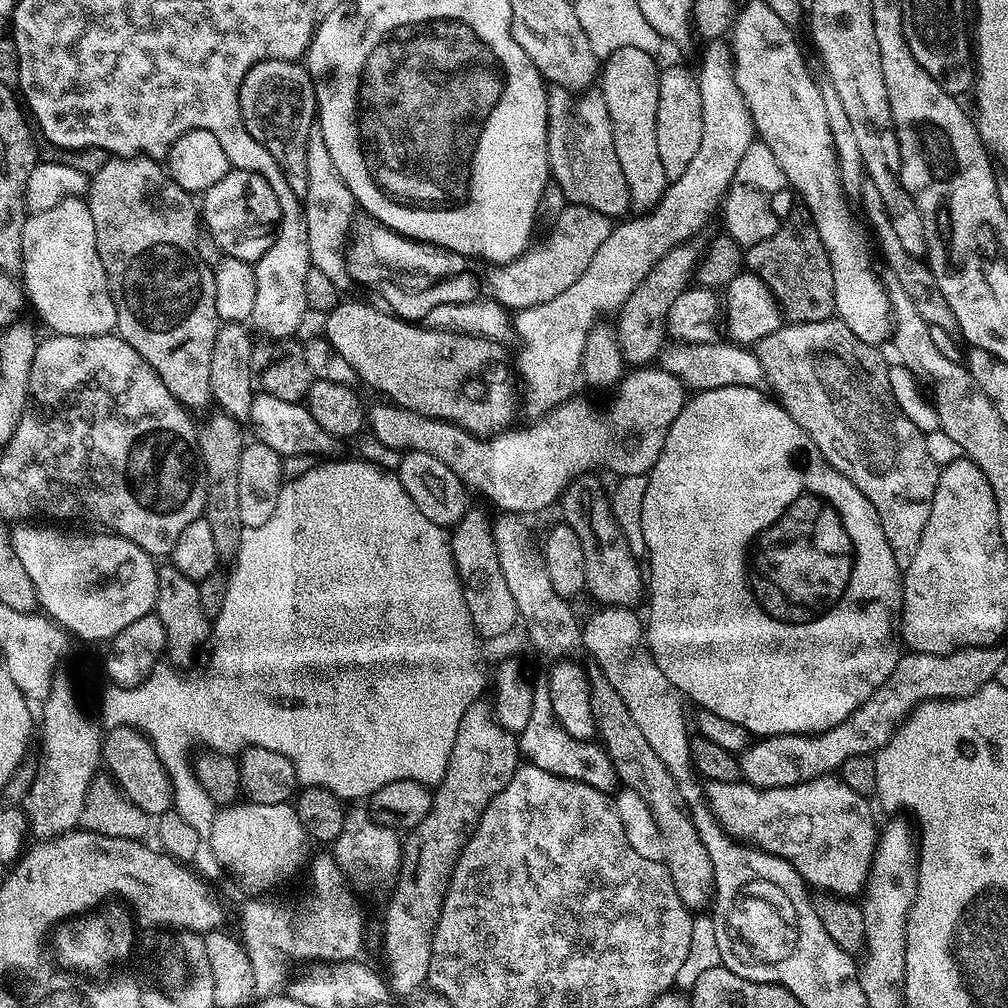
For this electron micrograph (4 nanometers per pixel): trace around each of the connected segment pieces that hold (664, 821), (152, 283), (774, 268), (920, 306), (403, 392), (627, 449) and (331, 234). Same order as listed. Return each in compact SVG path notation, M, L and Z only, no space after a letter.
M594 662L583 665L585 678L590 686L590 710L594 710L596 719L596 736L616 771L617 781L621 785L633 788L650 806L650 814L654 814L654 822L658 826L658 834L662 834L662 860L670 870L670 878L674 882L674 890L682 898L684 905L690 910L704 910L714 899L714 866L710 866L710 856L698 838L698 832L691 816L688 815L684 799L680 797L674 778L670 778L670 770L662 766L662 758L654 754L650 742L642 730L630 718L630 710L626 710L626 702L614 686L610 686L606 674Z
M138 155L112 156L108 159L106 166L102 166L102 170L98 170L96 175L91 177L90 189L86 196L90 218L94 218L98 258L102 258L104 264L107 264L108 273L112 275L112 291L115 292L116 302L120 309L120 320L116 323L115 329L127 344L134 346L134 350L138 350L138 354L142 354L142 358L154 369L158 374L158 378L162 378L166 390L170 390L173 398L189 410L204 408L207 404L211 405L213 403L212 391L210 390L210 357L214 354L214 338L218 338L222 327L218 306L216 305L214 270L210 266L206 266L206 262L202 262L202 258L198 254L198 246L196 245L198 204L197 201L195 204L192 200L195 200L193 193L186 191L182 186L178 186L178 182L172 180L167 167L161 161L152 160L149 156Z
M803 206L797 208L797 212L790 213L785 220L783 217L777 223L774 234L770 234L770 238L757 244L747 245L742 256L742 264L747 271L753 272L772 291L772 297L776 299L776 304L780 307L785 321L793 324L805 324L806 322L831 320L836 310L832 262L807 208Z
M878 191L876 196L861 196L858 204L860 208L864 207L864 216L868 219L877 242L880 243L880 252L889 266L887 269L898 278L903 289L914 302L918 313L922 314L922 318L930 328L938 326L953 334L959 333L960 327L954 318L954 310L950 310L950 302L946 302L946 294L942 294L942 289L938 286L938 278L934 278L927 259L910 254L904 249L903 243L897 237L894 226L890 222L890 214L886 214L886 201L882 199L882 193Z
M340 302L335 309L327 313L323 317L324 332L323 335L330 342L330 346L334 346L334 350L338 350L338 354L342 354L342 358L346 358L346 362L350 362L350 366L354 366L357 381L369 384L376 392L381 392L381 397L387 398L393 404L401 404L404 408L414 410L423 416L429 416L435 420L449 420L458 426L462 426L466 431L472 432L475 436L490 436L501 430L507 429L508 415L512 412L512 384L508 381L508 372L510 376L510 364L504 361L504 352L499 343L493 342L486 337L465 336L462 333L452 331L437 331L434 328L421 326L419 323L408 323L405 320L392 314L388 310L371 308L368 304L345 304Z
M656 367L629 371L618 385L618 396L612 406L612 457L608 460L617 477L647 476L651 472L654 462L658 462L658 454L662 454L674 418L678 418L689 399L690 392L683 381L667 367Z
M313 126L308 139L306 158L308 174L307 192L302 198L306 220L307 241L311 267L322 270L330 278L334 286L343 289L346 280L346 245L349 243L348 231L352 228L352 219L358 213L356 199L350 194L350 186L338 174L338 166L334 166L334 158L330 158L330 150L326 150L326 142L322 130Z

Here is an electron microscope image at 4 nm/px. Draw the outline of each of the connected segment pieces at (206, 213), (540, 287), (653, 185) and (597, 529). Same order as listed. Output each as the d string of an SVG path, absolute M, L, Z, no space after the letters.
M241 168L229 170L222 182L214 182L202 194L202 224L207 235L218 242L225 256L239 260L257 262L269 250L272 239L277 233L280 221L280 208L274 198L274 190L256 172Z
M568 204L561 216L553 225L544 244L529 247L520 257L508 264L491 269L488 282L493 290L491 295L508 310L519 310L538 306L542 302L550 302L562 290L568 289L590 266L598 246L606 242L614 224L609 217L598 214L598 210L590 210L581 204Z
M622 46L614 50L602 64L598 76L598 91L604 97L606 110L610 110L610 122L614 134L614 150L618 153L618 162L622 162L622 174L626 174L626 184L631 188L632 200L640 210L651 210L668 189L669 181L666 170L662 170L662 161L658 159L658 78L661 65L646 50L638 50L638 46Z
M581 474L568 481L560 494L558 509L563 523L578 534L582 542L582 558L586 558L586 586L600 599L599 603L613 608L632 608L641 603L646 592L646 576L642 571L641 561L630 554L626 538L612 517L610 496L600 485L600 480L593 474Z

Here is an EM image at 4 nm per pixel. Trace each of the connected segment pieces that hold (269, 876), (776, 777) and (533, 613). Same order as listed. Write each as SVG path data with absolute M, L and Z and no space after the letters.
M237 802L231 807L225 807L223 810L217 811L216 821L212 827L212 834L210 837L212 843L212 852L216 855L217 860L224 868L229 868L242 883L248 888L268 888L271 884L276 884L279 880L284 880L287 876L292 876L300 868L300 863L304 860L304 847L310 844L310 837L304 832L302 822L298 822L298 814L295 807L291 803L287 804L254 804L251 802Z
M1000 646L957 648L956 651L946 652L942 656L911 650L905 651L901 655L900 661L894 666L890 678L886 678L886 682L882 682L882 686L878 686L878 690L874 690L874 694L870 694L870 698L858 710L854 710L854 714L850 714L850 718L846 718L838 726L810 736L765 736L749 743L748 747L738 756L743 783L753 784L755 788L761 790L785 788L786 786L798 786L802 782L810 782L814 778L839 773L842 762L847 762L850 758L872 756L881 752L886 745L891 743L901 725L920 705L928 701L966 698L970 694L982 690L982 686L993 683L999 668L1002 667L1002 658L1005 655L1005 649L1000 649Z
M505 512L492 520L494 546L498 546L498 566L506 577L506 586L514 594L514 606L518 606L519 623L528 631L528 640L544 656L551 658L575 657L576 648L582 644L582 624L572 613L569 601L550 582L544 553L538 540L532 537L523 515Z

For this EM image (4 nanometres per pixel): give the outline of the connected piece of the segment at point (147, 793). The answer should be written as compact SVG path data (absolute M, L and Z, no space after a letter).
M135 728L107 729L102 740L102 764L105 769L108 767L106 769L107 775L115 780L124 797L134 806L138 806L138 810L142 810L147 816L159 818L163 812L173 811L172 779L168 777L168 772L164 769L164 763L158 758L152 743Z

